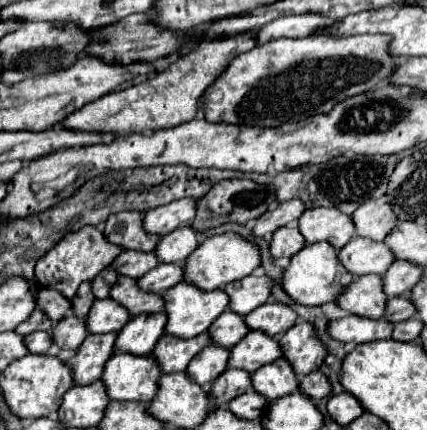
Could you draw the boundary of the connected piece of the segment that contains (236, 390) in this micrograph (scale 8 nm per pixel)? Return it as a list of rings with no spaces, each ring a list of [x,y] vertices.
[[[229,368],[225,370],[225,374],[221,374],[215,380],[211,388],[211,396],[215,396],[217,406],[227,406],[233,398],[241,396],[249,388],[251,388],[251,372]]]

